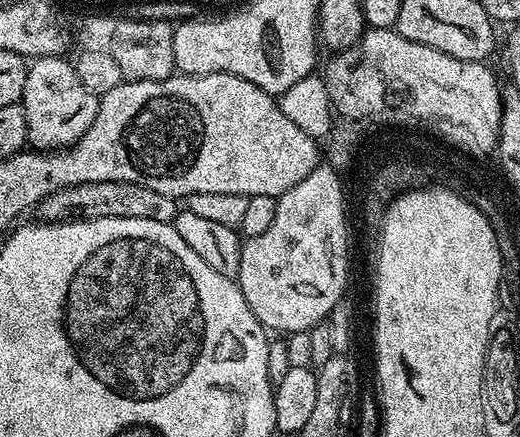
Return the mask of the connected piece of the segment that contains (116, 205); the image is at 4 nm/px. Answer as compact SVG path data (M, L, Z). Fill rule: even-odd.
M110 180L109 182L81 182L49 194L37 206L38 219L49 224L68 224L71 220L97 218L145 218L149 222L174 225L175 215L181 211L176 197L149 190L137 182Z

